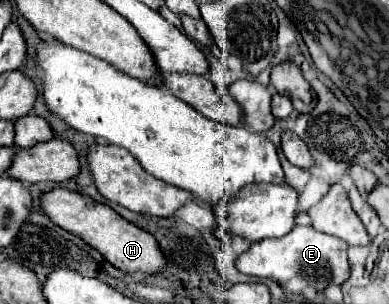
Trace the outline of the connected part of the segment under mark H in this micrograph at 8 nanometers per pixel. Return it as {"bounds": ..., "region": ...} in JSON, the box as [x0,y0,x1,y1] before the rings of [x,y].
{"bounds":[41,189,167,275],"region":[[[51,189],[41,193],[41,211],[61,229],[79,235],[87,245],[97,249],[113,267],[117,267],[123,273],[147,273],[155,275],[161,273],[167,267],[167,259],[163,251],[159,249],[155,237],[129,221],[125,221],[119,213],[115,213],[109,205],[101,205],[85,195],[79,195],[69,189]]]}

